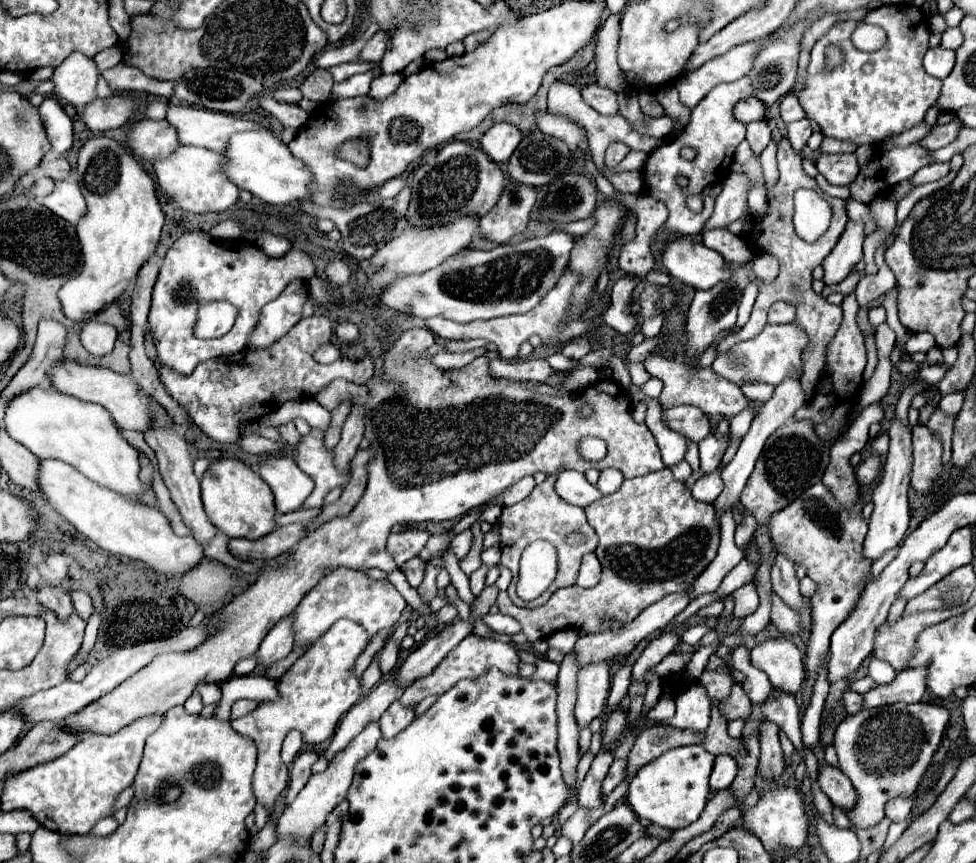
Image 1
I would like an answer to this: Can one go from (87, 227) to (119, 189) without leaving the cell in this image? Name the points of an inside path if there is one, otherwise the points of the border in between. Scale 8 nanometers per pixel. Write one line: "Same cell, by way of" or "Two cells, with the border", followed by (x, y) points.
Same cell, by way of (104, 223)

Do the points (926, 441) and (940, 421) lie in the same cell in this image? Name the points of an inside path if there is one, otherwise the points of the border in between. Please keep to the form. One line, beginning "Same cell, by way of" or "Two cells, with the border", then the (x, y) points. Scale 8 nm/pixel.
Two cells, with the border (926, 425), (928, 428), (930, 428), (931, 431), (934, 431), (935, 435), (938, 435), (939, 439), (942, 441), (943, 454), (941, 461), (943, 465)

